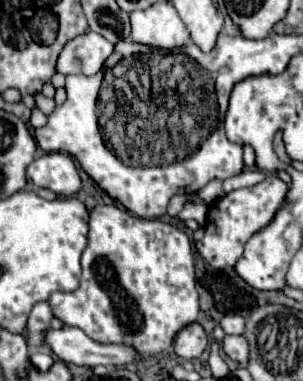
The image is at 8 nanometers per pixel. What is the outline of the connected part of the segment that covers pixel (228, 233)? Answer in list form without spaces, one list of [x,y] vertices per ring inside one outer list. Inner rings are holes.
[[[267,175],[261,183],[245,189],[235,189],[227,195],[223,195],[219,201],[215,201],[209,207],[207,213],[207,225],[205,225],[205,235],[201,241],[195,243],[197,251],[201,253],[203,259],[209,261],[211,267],[221,269],[221,271],[231,271],[237,263],[237,259],[243,253],[243,245],[247,239],[263,229],[277,213],[281,207],[283,199],[287,195],[287,183],[283,183],[275,175]]]

